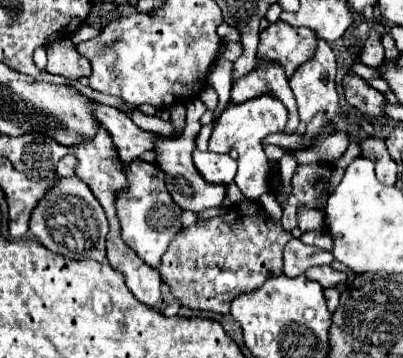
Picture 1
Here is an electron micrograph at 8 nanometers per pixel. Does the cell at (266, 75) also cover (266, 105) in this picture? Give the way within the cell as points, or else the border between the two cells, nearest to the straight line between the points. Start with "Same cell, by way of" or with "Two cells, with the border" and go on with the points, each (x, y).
Two cells, with the border (229, 103), (237, 105), (242, 104), (247, 100), (258, 98), (259, 96), (276, 96), (288, 110), (288, 122), (285, 126), (284, 133)

